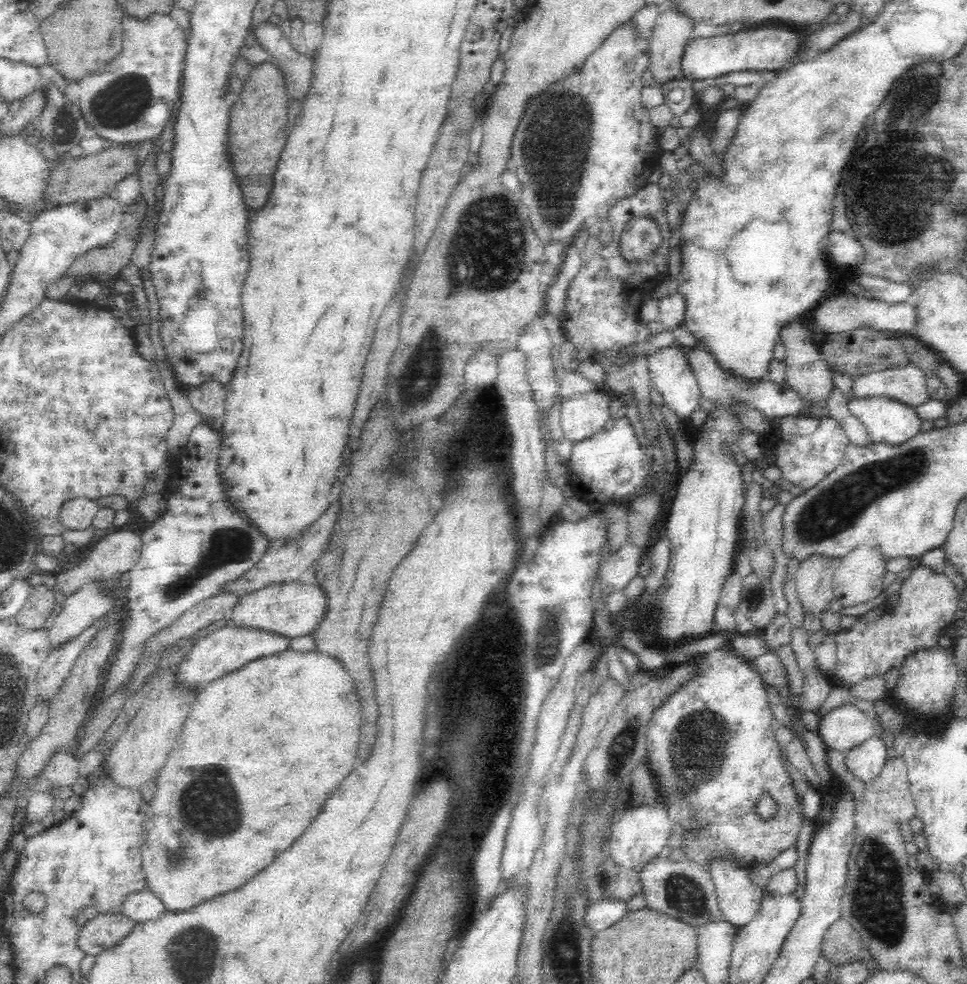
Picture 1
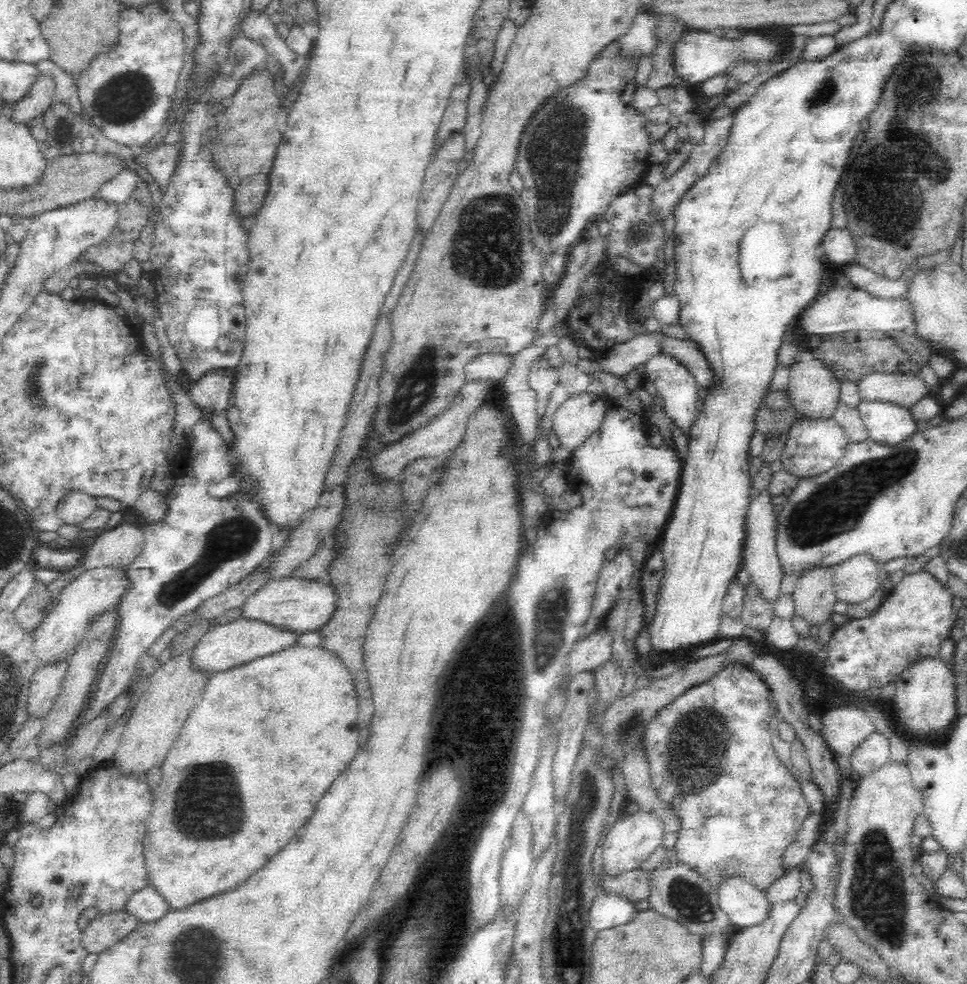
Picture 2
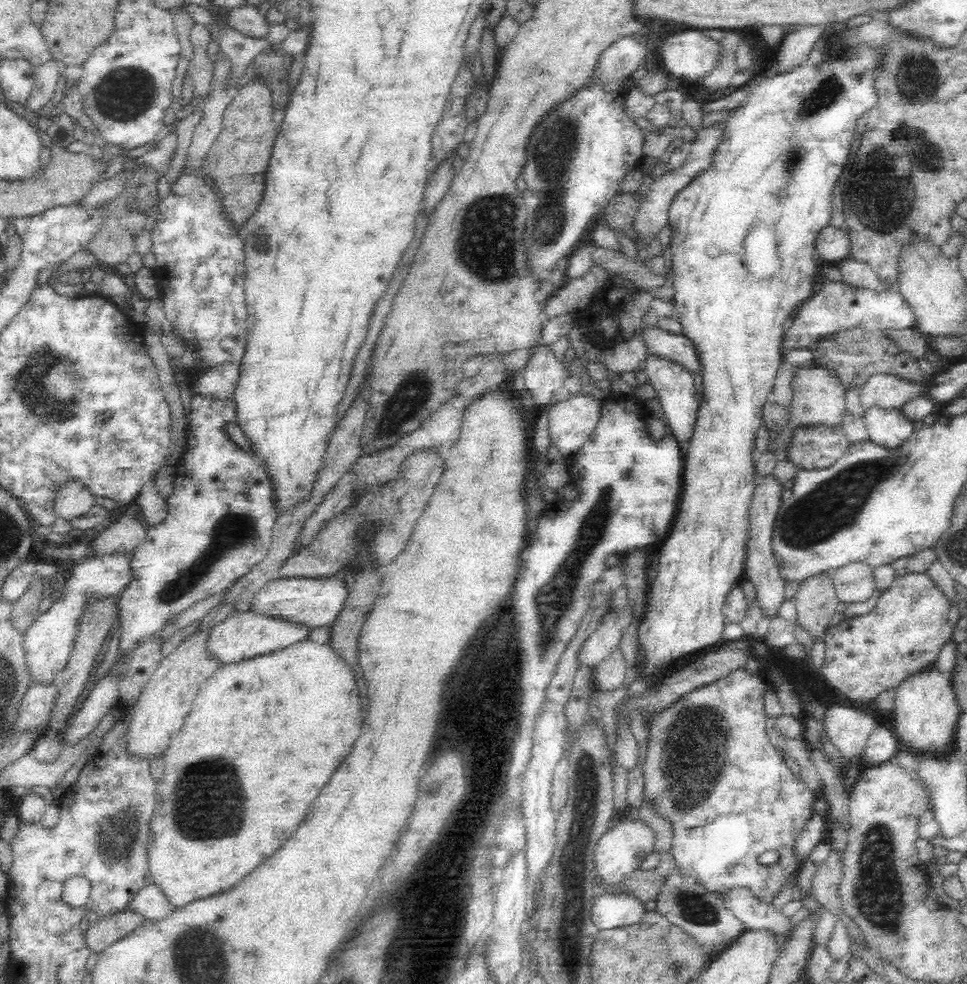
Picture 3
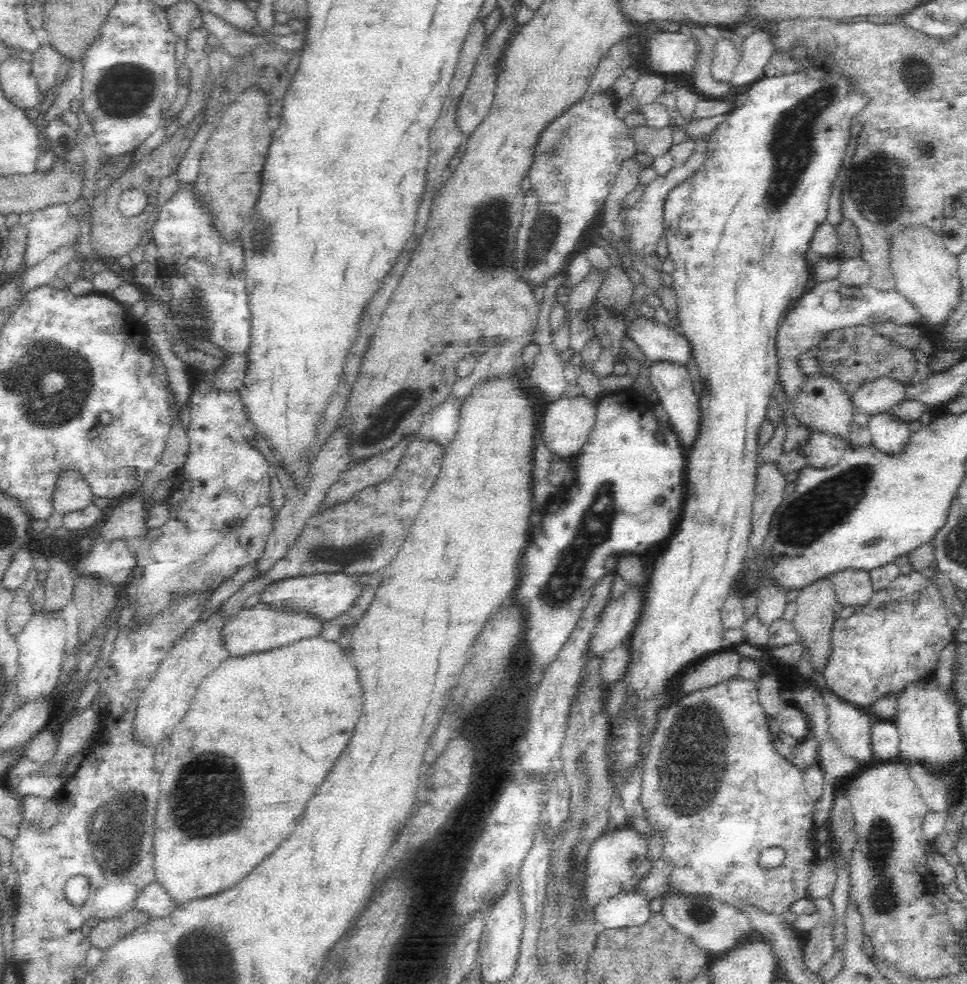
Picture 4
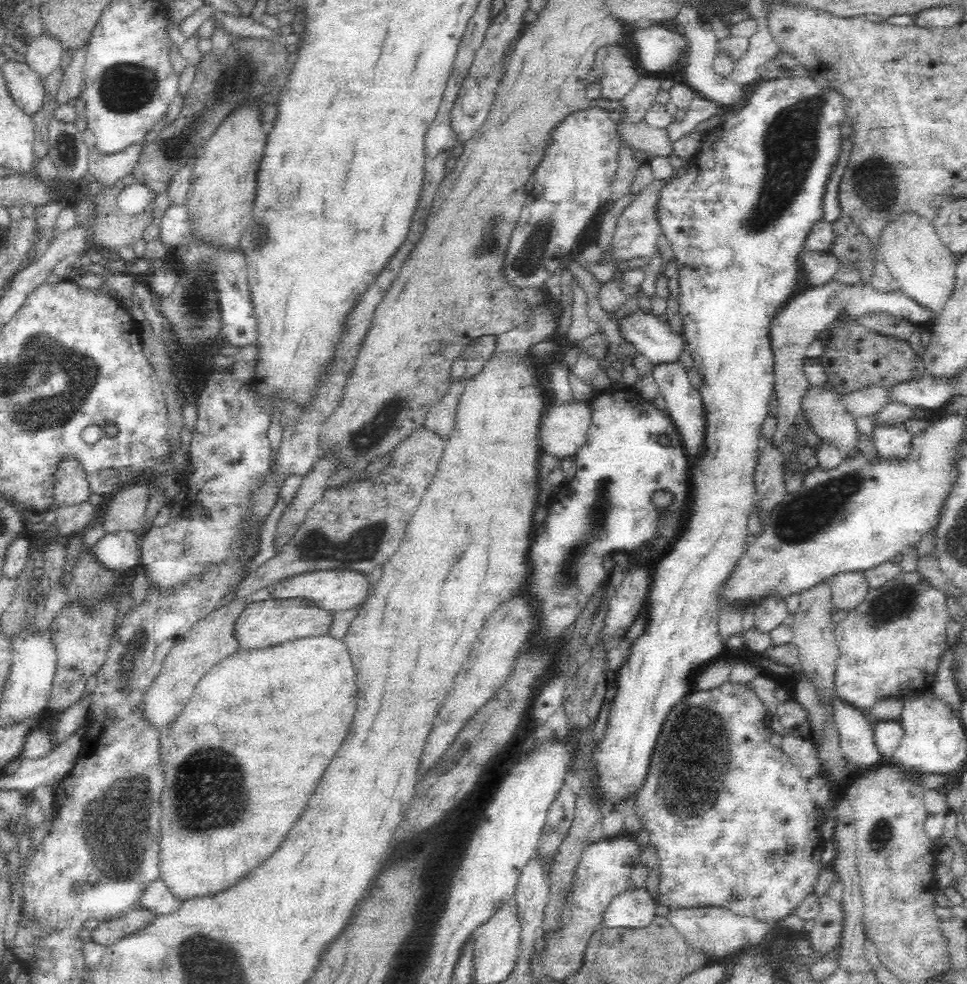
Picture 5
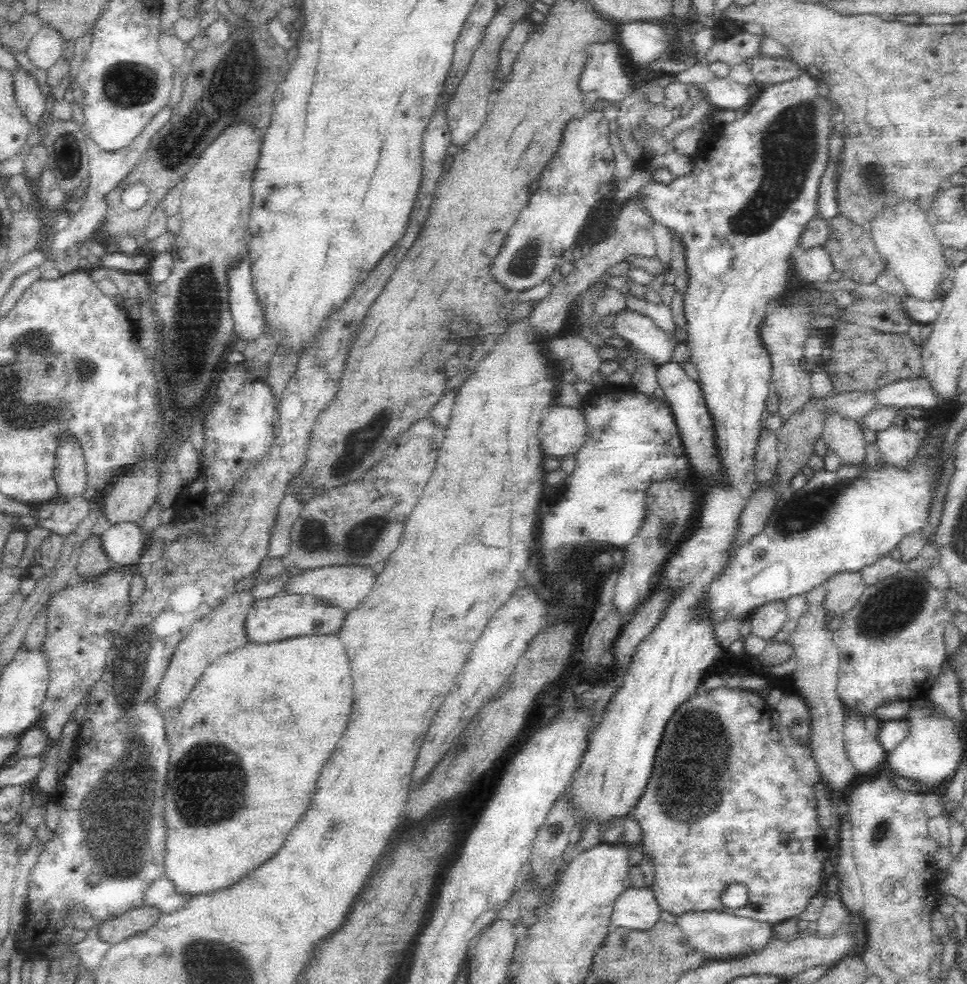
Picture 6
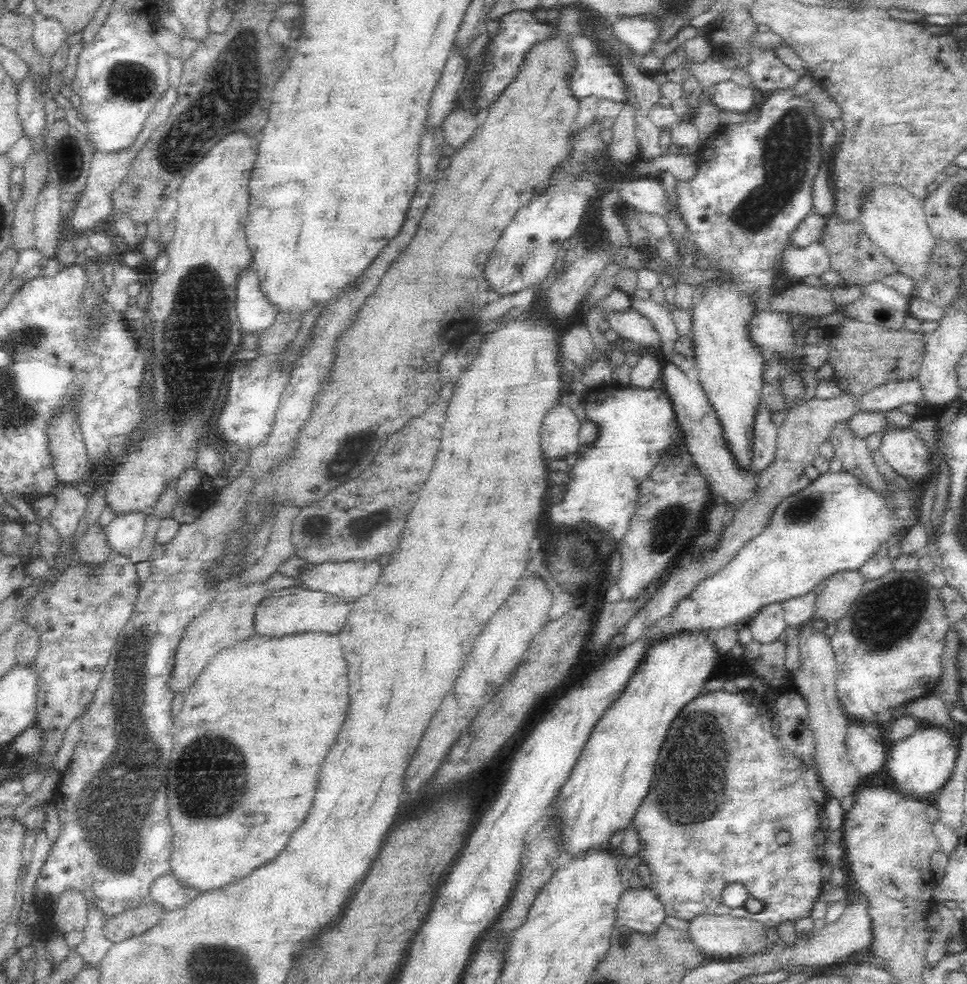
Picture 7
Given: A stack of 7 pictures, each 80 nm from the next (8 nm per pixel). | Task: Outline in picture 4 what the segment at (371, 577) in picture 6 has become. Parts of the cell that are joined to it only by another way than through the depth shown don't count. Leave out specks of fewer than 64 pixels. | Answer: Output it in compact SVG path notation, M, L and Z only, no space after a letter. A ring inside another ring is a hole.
M316 572L294 576L273 582L261 593L261 601L283 608L290 605L293 608L306 608L310 612L317 612L324 619L330 621L342 612L349 610L362 594L362 588L367 584L369 575L356 575L346 572Z

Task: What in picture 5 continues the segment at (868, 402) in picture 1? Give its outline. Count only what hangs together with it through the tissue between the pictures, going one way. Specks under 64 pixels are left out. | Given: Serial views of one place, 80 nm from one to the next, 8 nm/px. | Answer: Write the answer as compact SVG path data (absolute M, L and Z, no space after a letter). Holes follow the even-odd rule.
M904 424L874 427L873 443L885 460L905 461L913 447L913 435Z

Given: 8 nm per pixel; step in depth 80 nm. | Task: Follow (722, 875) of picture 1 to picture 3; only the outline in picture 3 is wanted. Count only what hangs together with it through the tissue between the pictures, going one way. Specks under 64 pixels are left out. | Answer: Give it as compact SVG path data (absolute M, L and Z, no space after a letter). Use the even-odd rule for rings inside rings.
M740 889L735 890L725 898L725 905L744 922L748 929L766 930L774 936L776 951L780 954L790 942L795 924L791 917L784 916L772 905L764 904L750 893Z

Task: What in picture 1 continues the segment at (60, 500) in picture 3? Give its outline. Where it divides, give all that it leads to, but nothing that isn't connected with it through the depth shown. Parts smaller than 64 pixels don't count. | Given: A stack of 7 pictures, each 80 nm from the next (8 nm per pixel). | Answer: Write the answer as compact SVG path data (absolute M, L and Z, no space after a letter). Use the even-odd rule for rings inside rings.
M85 496L70 498L60 506L60 522L65 528L88 528L99 507L97 499Z

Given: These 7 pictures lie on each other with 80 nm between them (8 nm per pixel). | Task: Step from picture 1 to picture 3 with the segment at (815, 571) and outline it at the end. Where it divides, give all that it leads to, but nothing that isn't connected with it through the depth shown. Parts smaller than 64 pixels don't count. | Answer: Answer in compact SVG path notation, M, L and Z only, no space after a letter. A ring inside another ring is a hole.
M830 574L814 576L802 583L793 596L797 608L795 625L812 636L813 642L825 642L839 603Z

